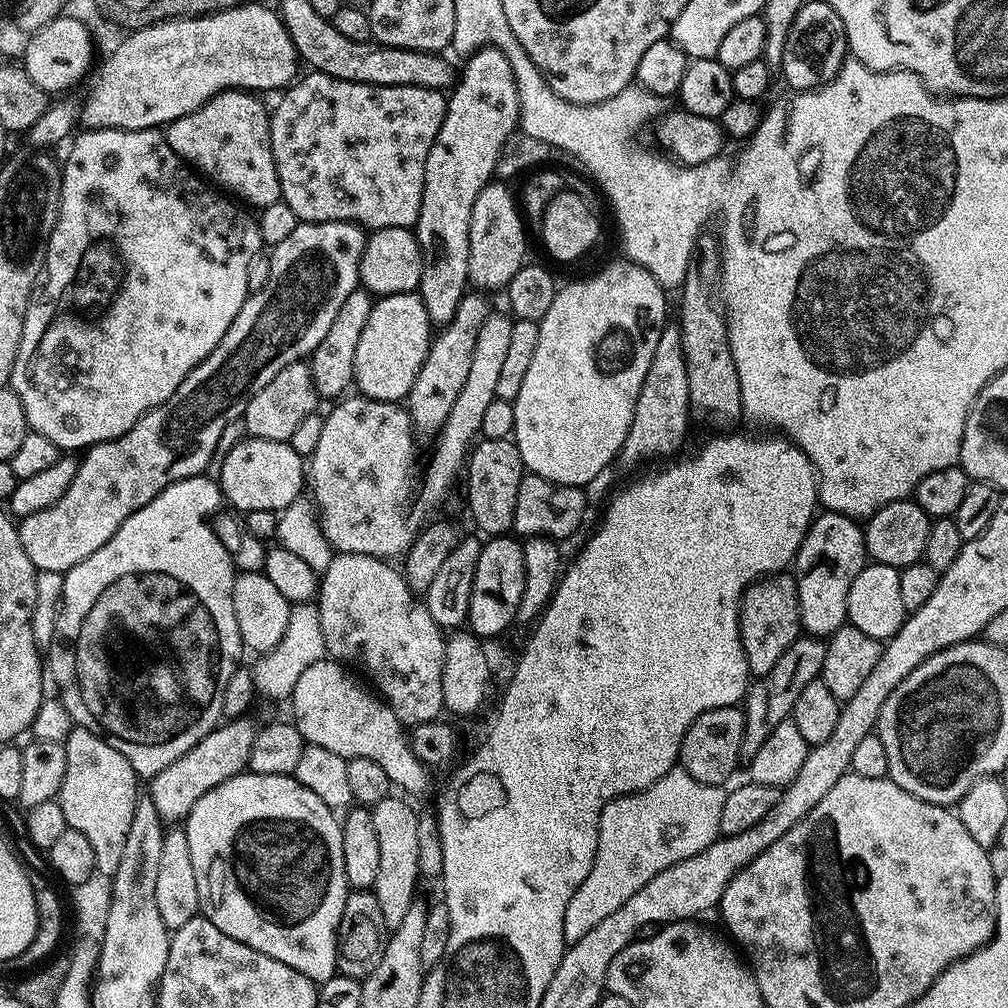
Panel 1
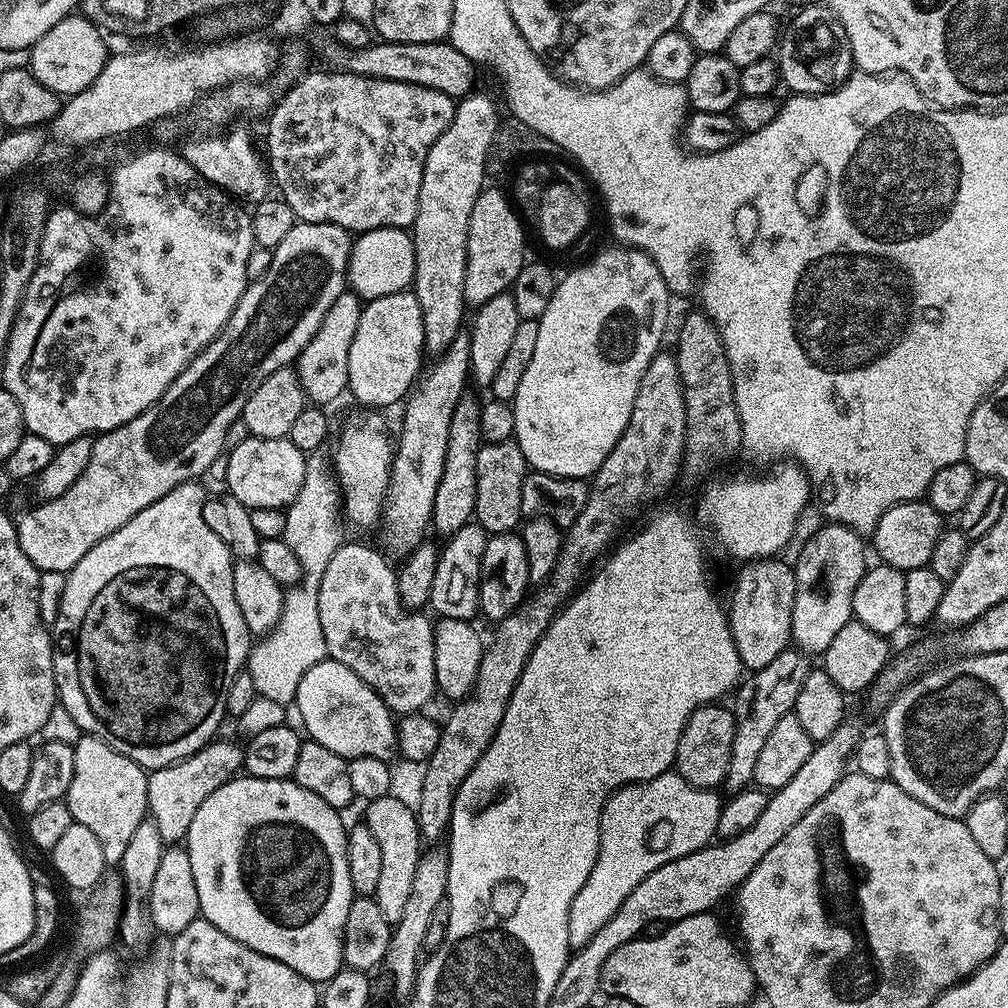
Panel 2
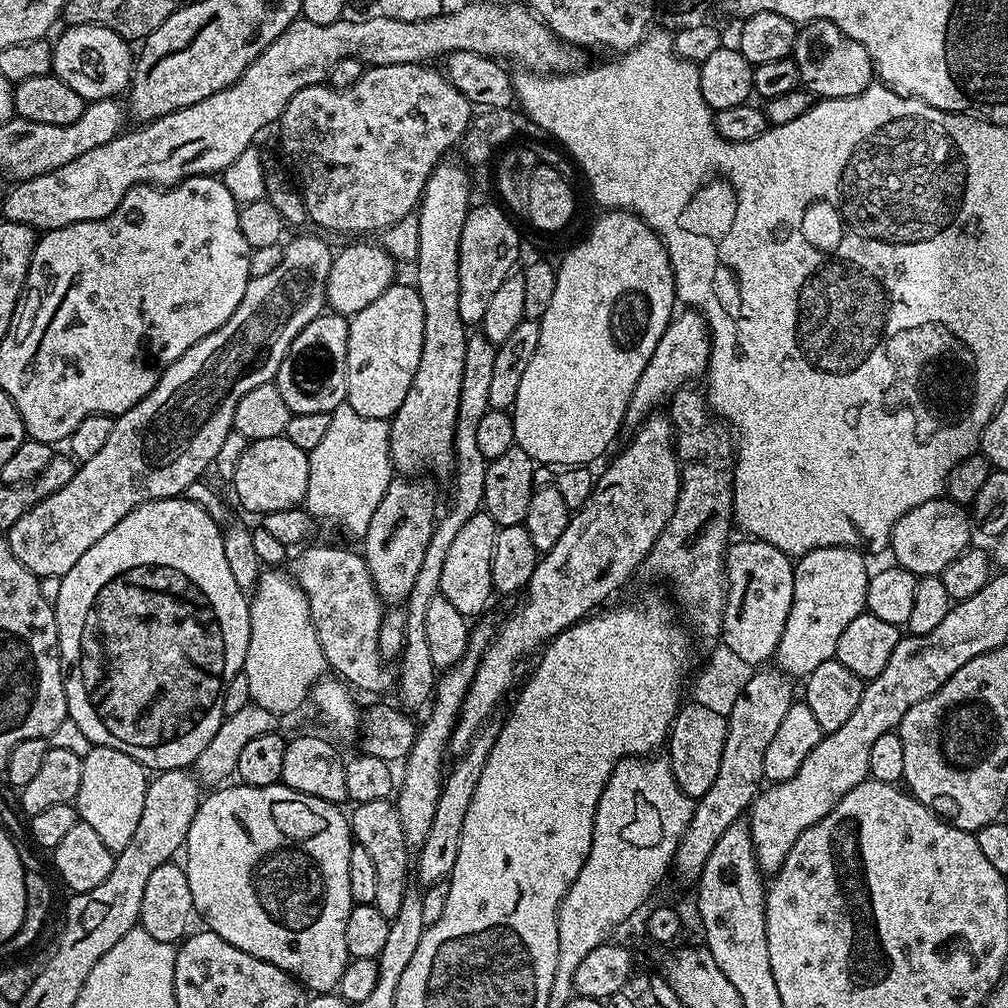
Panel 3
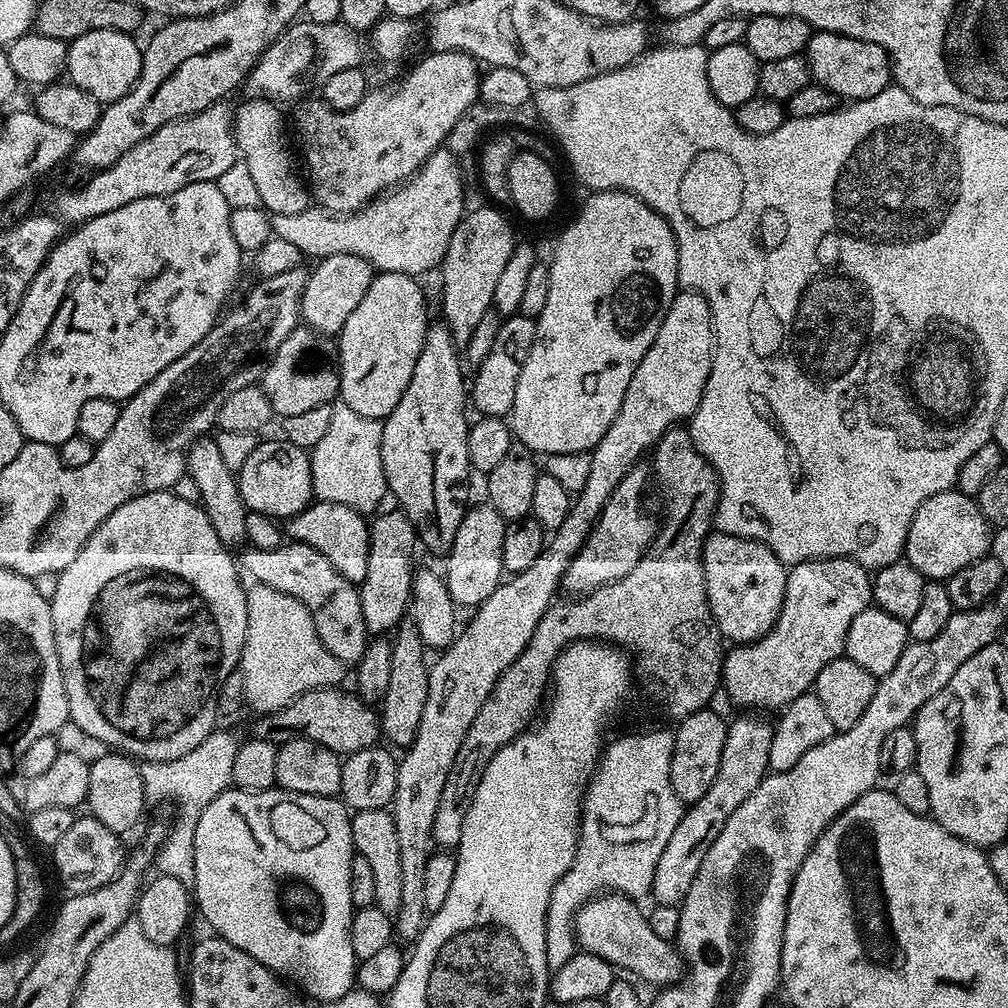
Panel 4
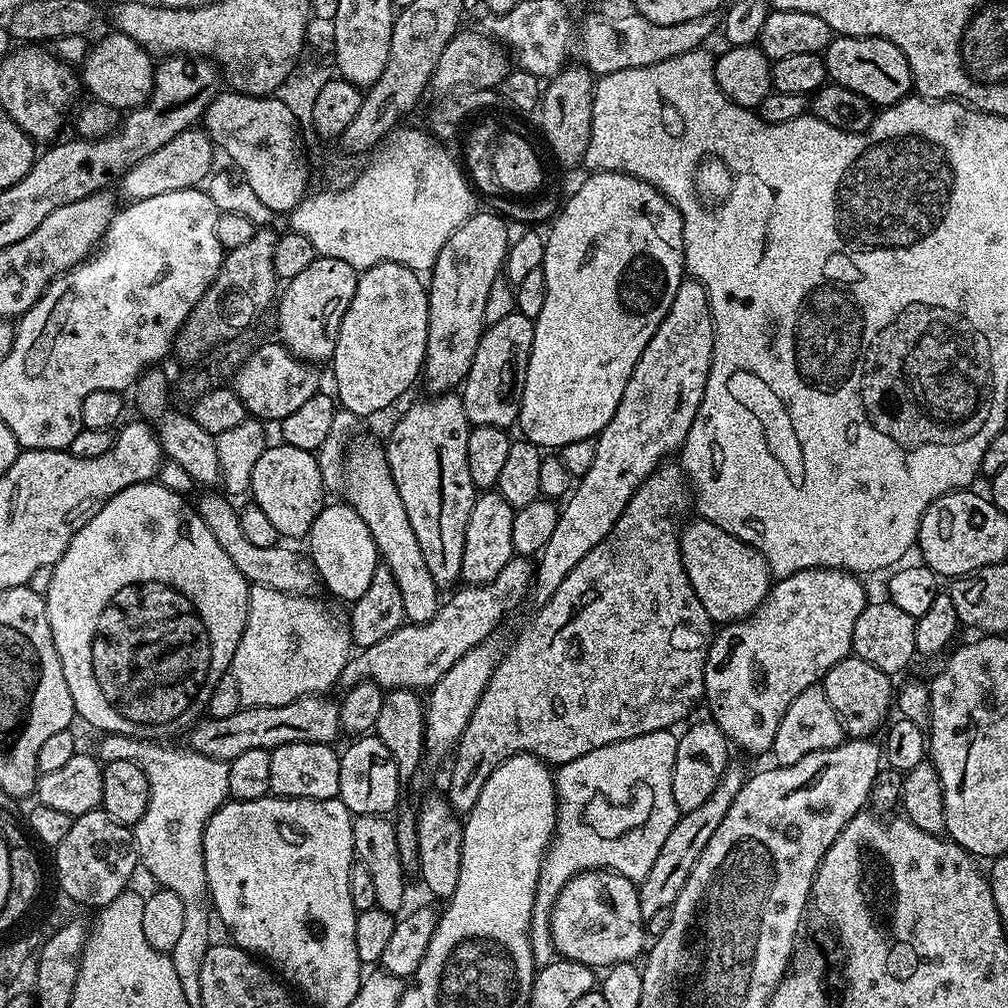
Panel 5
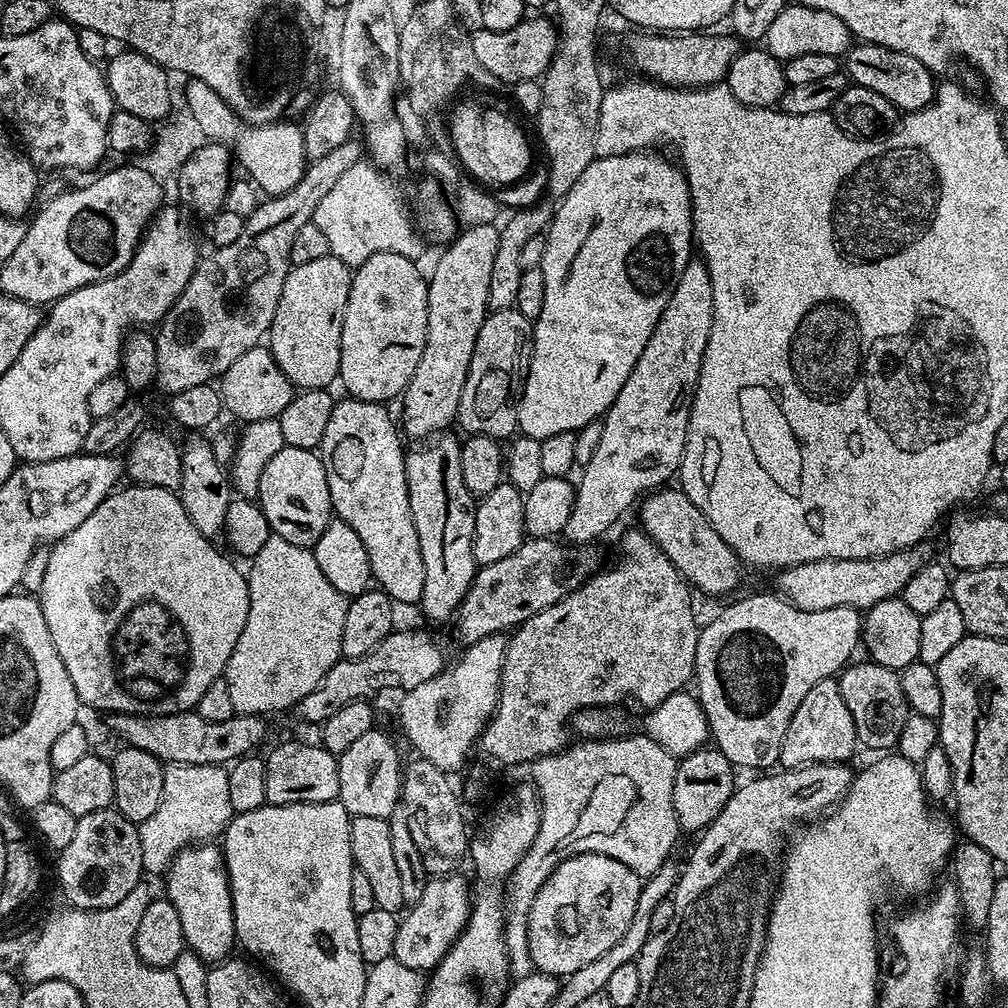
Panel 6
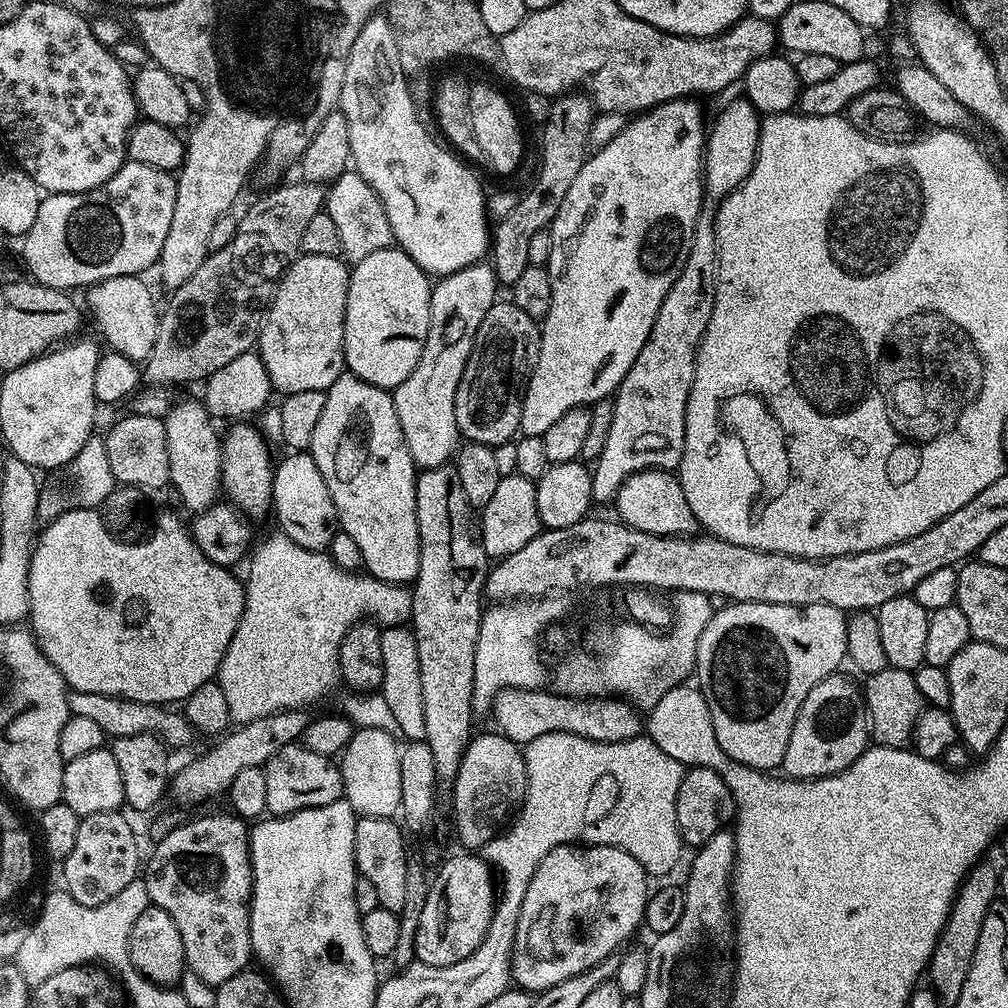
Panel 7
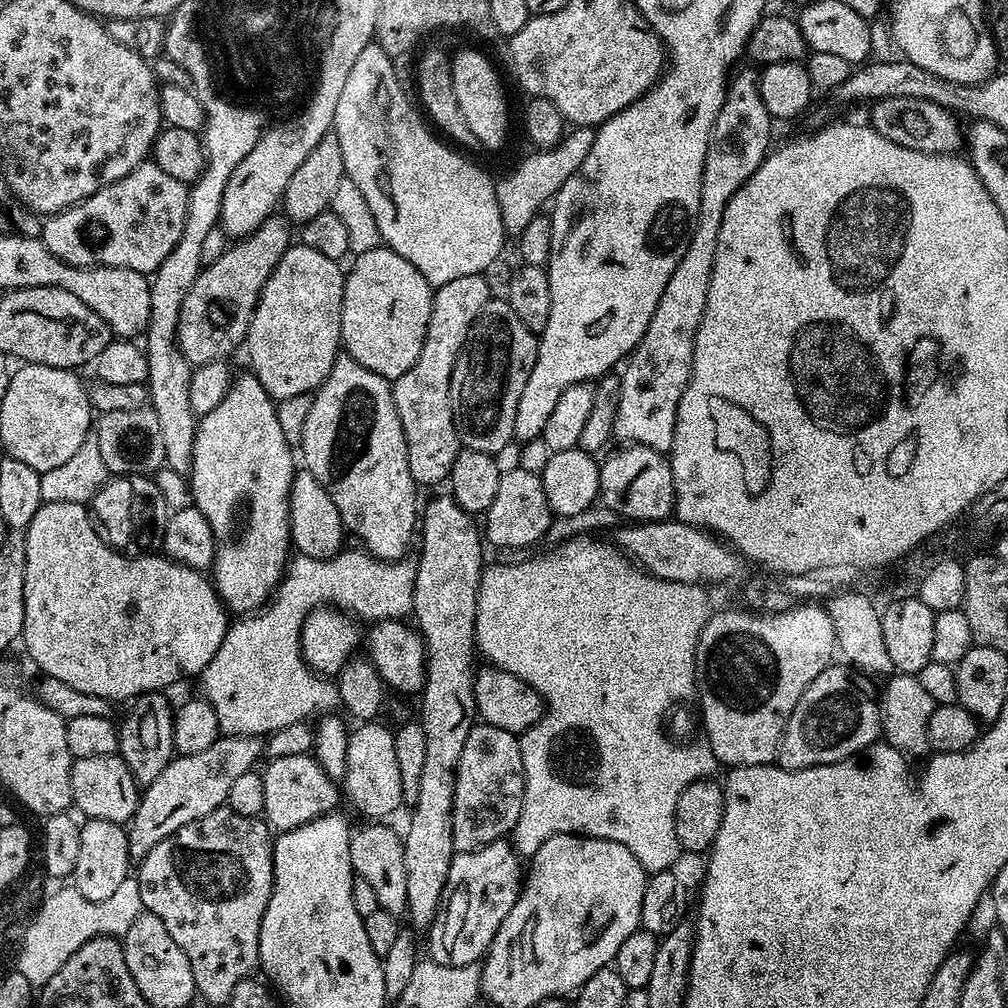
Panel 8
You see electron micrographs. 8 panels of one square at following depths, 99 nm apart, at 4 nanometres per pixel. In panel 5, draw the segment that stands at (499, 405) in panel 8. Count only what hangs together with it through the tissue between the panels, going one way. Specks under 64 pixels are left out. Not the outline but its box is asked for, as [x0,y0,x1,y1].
[462,312,534,430]

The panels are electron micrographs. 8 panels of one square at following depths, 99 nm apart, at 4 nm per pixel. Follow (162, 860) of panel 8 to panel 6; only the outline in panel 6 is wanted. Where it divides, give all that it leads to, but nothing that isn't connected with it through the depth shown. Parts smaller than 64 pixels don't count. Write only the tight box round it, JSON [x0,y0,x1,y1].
[164,842,237,965]

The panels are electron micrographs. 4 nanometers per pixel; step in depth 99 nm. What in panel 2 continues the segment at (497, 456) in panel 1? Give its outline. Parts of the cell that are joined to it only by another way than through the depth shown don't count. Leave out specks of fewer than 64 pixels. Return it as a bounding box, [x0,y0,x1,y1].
[475,440,529,532]

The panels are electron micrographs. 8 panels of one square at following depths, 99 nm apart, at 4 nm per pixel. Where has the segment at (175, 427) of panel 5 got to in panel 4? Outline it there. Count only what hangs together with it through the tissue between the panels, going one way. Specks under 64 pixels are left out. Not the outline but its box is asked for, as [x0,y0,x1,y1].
[186,435,249,549]

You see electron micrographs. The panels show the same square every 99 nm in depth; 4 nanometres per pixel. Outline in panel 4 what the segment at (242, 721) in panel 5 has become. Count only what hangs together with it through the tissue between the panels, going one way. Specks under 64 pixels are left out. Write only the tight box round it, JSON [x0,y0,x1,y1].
[251,687,381,758]

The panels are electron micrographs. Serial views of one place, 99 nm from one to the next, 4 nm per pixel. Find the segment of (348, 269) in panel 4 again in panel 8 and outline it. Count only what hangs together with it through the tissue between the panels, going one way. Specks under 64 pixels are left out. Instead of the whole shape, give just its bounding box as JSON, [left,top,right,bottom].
[248,242,345,400]

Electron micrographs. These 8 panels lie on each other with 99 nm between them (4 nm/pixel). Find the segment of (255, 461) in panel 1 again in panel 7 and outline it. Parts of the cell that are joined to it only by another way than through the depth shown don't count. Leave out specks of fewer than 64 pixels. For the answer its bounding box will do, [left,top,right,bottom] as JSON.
[271,450,338,552]

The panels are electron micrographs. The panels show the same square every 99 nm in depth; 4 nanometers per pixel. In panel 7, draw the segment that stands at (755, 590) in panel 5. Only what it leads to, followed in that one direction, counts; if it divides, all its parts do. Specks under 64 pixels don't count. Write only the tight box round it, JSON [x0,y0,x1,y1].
[614,468,698,536]

